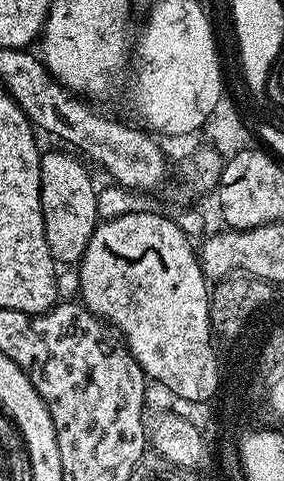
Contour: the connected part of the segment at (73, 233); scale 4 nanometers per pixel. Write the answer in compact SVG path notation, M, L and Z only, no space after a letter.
M72 151L48 152L41 154L41 209L43 210L43 230L47 238L47 250L54 261L61 266L73 266L81 261L87 250L87 242L91 242L91 234L96 230L99 217L97 215L98 185L93 185L89 177L86 161Z

